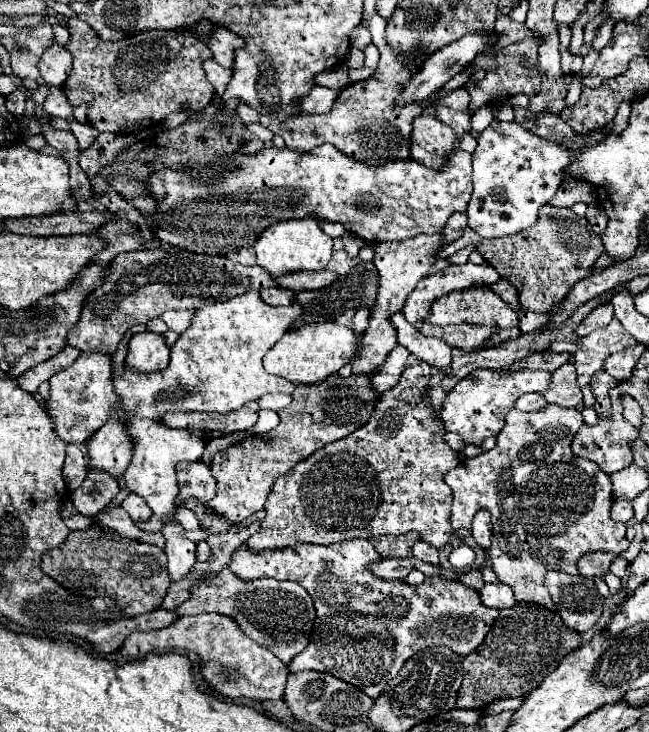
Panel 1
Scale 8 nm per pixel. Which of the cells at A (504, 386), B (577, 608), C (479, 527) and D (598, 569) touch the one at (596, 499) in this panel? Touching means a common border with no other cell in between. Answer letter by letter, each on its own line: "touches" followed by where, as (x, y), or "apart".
A: touches (504, 422)
B: touches (548, 588)
C: touches (490, 521)
D: touches (590, 552)

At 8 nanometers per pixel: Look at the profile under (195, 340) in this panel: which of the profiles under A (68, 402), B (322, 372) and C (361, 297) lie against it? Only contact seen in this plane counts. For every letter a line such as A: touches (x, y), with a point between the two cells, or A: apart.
A: touches (115, 392)
B: touches (276, 374)
C: touches (301, 315)

